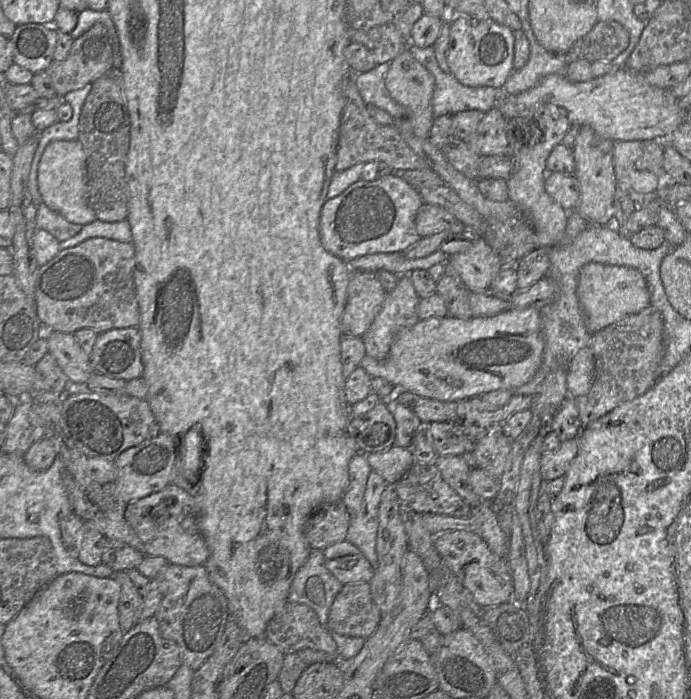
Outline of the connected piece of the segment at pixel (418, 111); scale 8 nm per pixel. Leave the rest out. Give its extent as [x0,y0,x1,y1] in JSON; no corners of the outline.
[385,48,434,139]

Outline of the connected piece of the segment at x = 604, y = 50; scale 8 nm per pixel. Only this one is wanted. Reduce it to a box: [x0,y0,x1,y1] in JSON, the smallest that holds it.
[565,21,629,62]

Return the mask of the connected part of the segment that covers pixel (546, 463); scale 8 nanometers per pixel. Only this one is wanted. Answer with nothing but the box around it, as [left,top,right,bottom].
[539,438,578,481]

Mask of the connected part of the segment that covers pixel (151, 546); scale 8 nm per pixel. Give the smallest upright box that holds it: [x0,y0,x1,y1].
[124,483,209,566]

